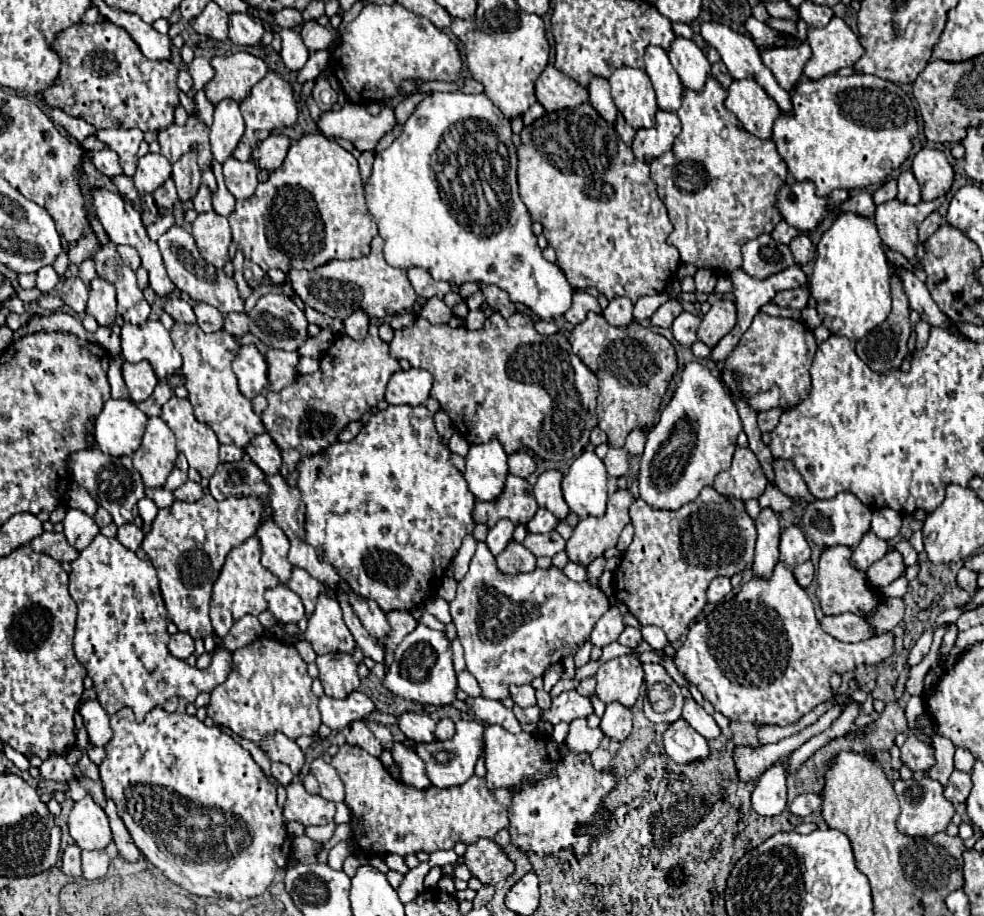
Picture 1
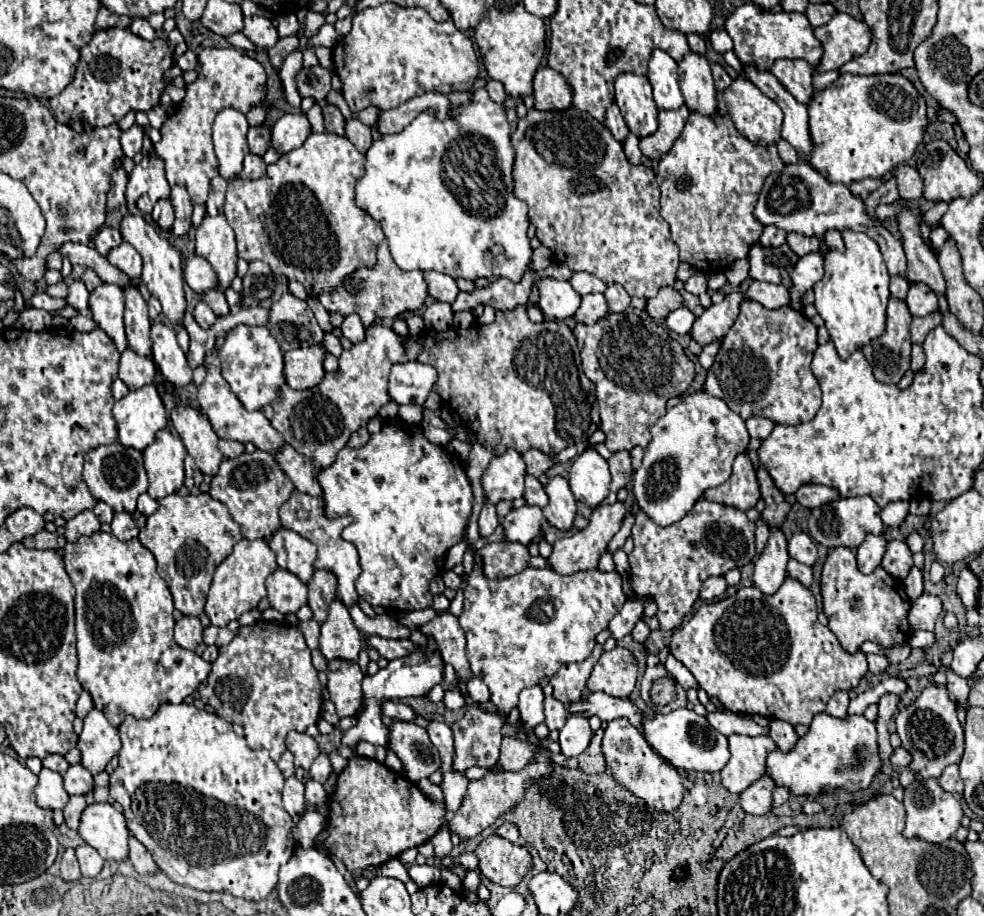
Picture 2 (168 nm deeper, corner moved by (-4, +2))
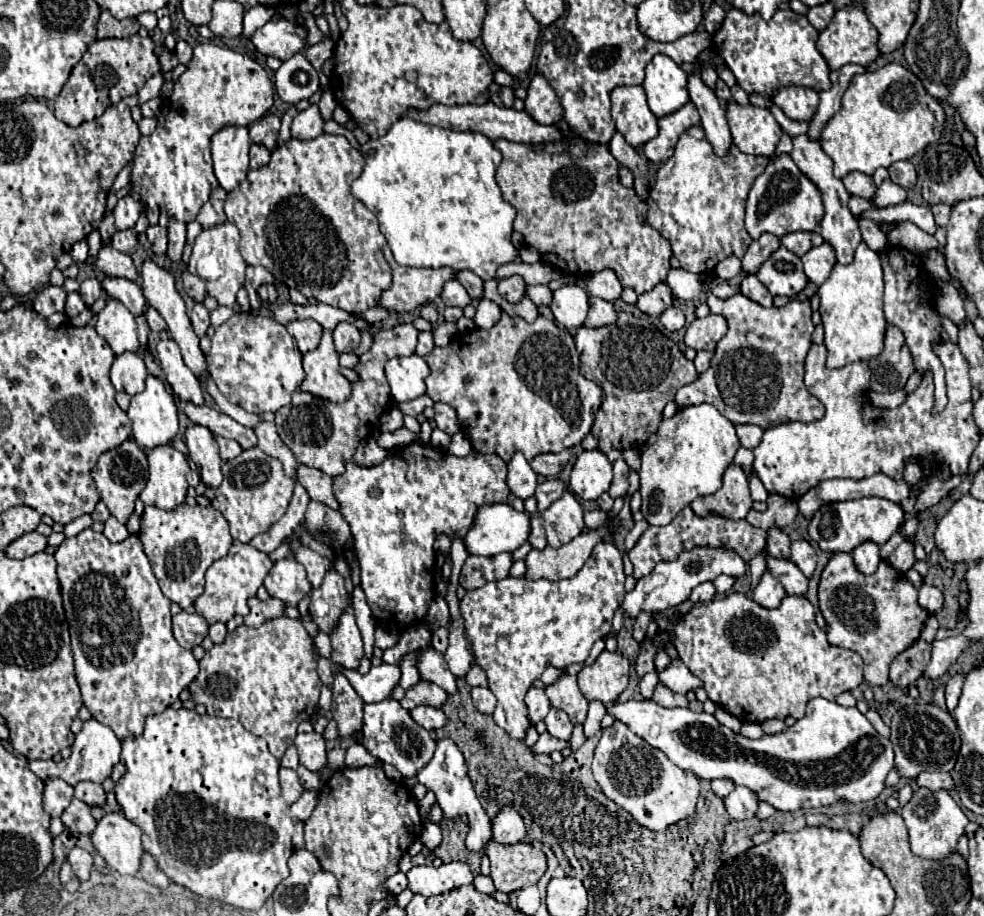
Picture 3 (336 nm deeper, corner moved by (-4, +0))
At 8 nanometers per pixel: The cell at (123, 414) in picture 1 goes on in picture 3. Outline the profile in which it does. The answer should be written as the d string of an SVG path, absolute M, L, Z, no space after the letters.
M148 375L146 379L146 389L142 393L136 393L130 399L130 407L128 407L128 417L132 421L132 439L136 441L136 445L140 449L152 449L158 445L166 445L172 441L172 437L178 433L178 409L176 403L172 399L172 395L168 395L164 383L160 383L160 379Z

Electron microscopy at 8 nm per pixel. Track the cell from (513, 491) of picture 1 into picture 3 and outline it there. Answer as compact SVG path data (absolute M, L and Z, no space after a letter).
M554 479L554 481L544 481L544 483L538 483L536 487L536 501L538 501L538 511L546 511L556 499L560 499L560 495L568 489L568 485L560 479Z

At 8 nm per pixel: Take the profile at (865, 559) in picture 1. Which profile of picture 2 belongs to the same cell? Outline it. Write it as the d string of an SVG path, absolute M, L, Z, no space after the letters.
M868 535L858 547L858 569L862 573L872 573L880 565L886 545L888 541L884 535Z

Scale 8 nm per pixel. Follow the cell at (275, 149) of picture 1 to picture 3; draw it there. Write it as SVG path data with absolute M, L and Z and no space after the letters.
M310 105L306 111L300 111L294 121L292 121L292 127L290 127L290 133L292 133L292 139L314 139L322 133L324 129L324 121L320 117L320 111L316 105Z

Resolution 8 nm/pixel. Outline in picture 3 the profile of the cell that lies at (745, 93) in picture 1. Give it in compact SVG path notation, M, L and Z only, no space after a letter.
M728 101L726 119L730 125L732 141L742 153L764 157L774 155L774 149L784 131L772 117L770 109Z

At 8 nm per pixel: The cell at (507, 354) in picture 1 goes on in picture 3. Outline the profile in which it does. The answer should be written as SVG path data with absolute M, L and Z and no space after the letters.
M502 311L500 321L492 329L458 333L448 347L434 347L424 359L432 369L426 379L426 393L434 401L448 403L458 413L462 433L480 453L494 453L506 463L516 451L532 461L540 453L558 453L578 445L590 433L594 415L600 409L602 389L580 373L580 361L570 333L542 315L534 323L526 323L522 317Z

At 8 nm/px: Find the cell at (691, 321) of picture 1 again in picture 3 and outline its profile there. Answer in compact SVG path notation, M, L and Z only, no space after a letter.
M670 307L660 315L660 321L668 331L678 331L684 327L684 313L676 307Z

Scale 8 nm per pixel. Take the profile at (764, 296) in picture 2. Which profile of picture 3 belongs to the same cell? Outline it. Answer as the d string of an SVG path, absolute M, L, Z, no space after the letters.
M746 275L742 281L742 295L746 295L748 299L760 303L762 307L772 307L772 293L756 279L756 275Z

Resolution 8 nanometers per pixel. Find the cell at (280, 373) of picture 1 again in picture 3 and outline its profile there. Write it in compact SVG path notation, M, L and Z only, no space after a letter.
M324 331L320 345L314 351L302 355L306 379L300 391L308 391L316 397L342 403L350 395L350 381L340 373L338 353L332 341L332 331Z

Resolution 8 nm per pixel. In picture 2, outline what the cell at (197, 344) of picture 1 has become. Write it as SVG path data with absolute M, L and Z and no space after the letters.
M216 349L206 353L204 363L208 367L208 375L206 375L204 383L198 387L198 403L200 403L202 411L208 415L216 435L220 439L234 439L234 441L240 441L240 443L252 441L262 451L280 451L282 445L284 445L282 435L270 425L270 421L262 415L262 411L246 411L244 405L238 401L238 397L230 391L228 383L220 375L220 359L218 359Z

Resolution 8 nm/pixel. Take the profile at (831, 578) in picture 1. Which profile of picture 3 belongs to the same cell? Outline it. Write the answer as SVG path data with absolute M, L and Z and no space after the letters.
M836 553L828 565L822 571L820 587L818 587L818 599L820 599L820 611L826 619L826 633L828 641L832 645L852 649L864 659L864 679L870 685L886 685L890 663L896 659L898 653L906 651L922 631L924 621L928 619L928 613L920 609L918 605L918 591L912 587L912 583L896 569L892 569L886 561L878 565L878 571L872 575L864 575L856 569L854 559L850 553Z

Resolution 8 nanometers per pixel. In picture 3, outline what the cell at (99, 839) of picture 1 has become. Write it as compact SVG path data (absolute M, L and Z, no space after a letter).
M106 813L90 833L90 839L98 855L112 869L122 875L136 875L144 851L140 835L140 827L128 821L122 813Z

